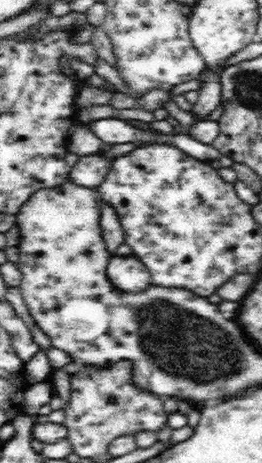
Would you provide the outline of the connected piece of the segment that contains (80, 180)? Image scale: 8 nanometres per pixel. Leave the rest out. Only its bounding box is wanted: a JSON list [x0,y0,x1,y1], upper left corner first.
[68,150,113,187]

